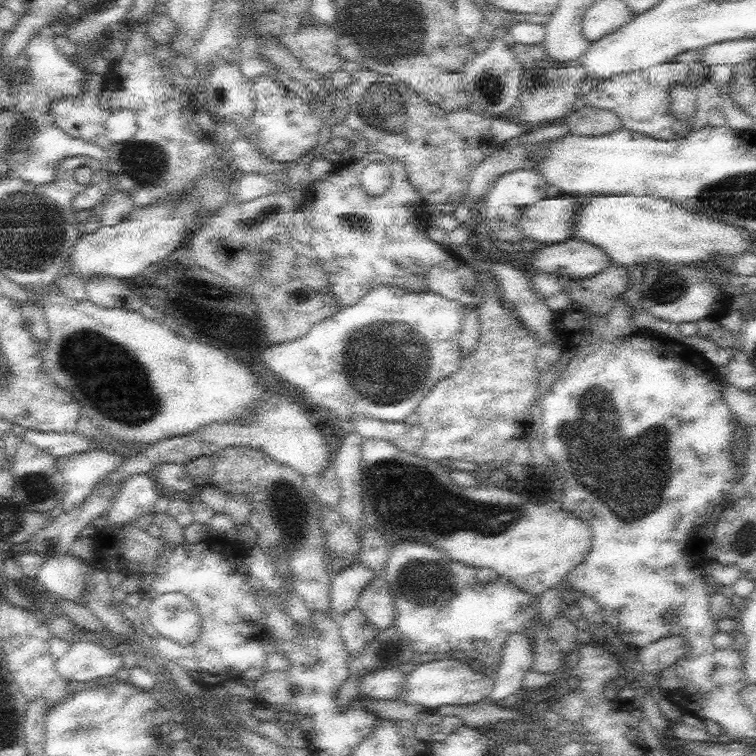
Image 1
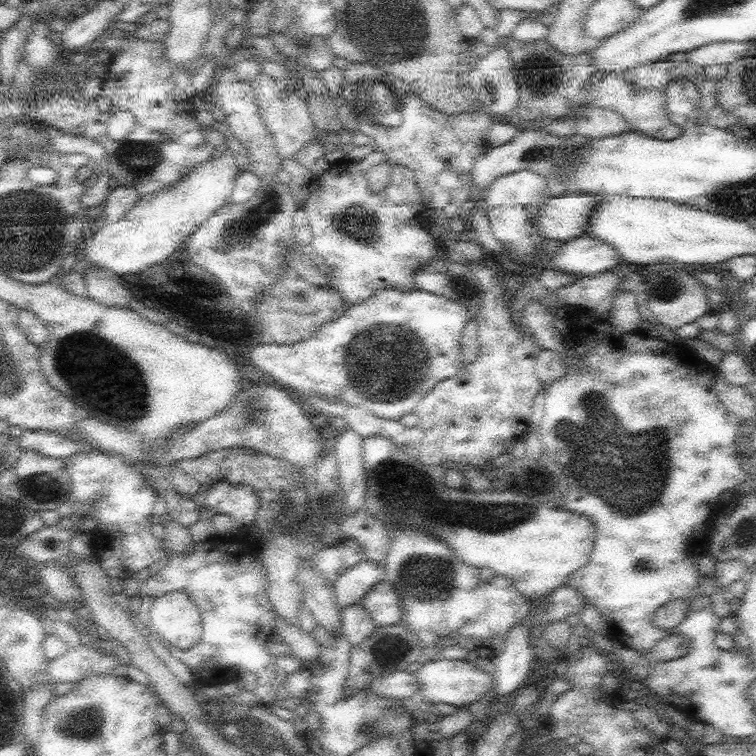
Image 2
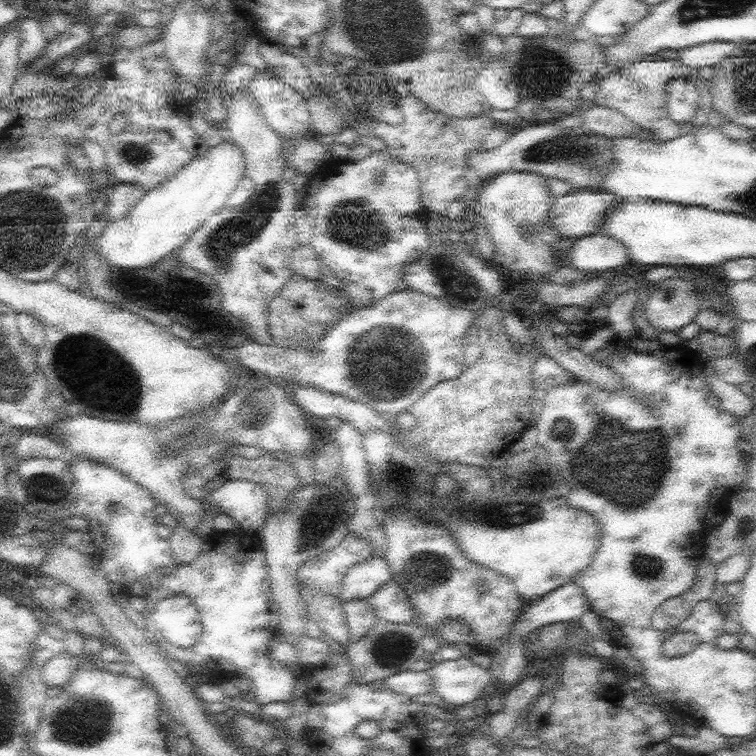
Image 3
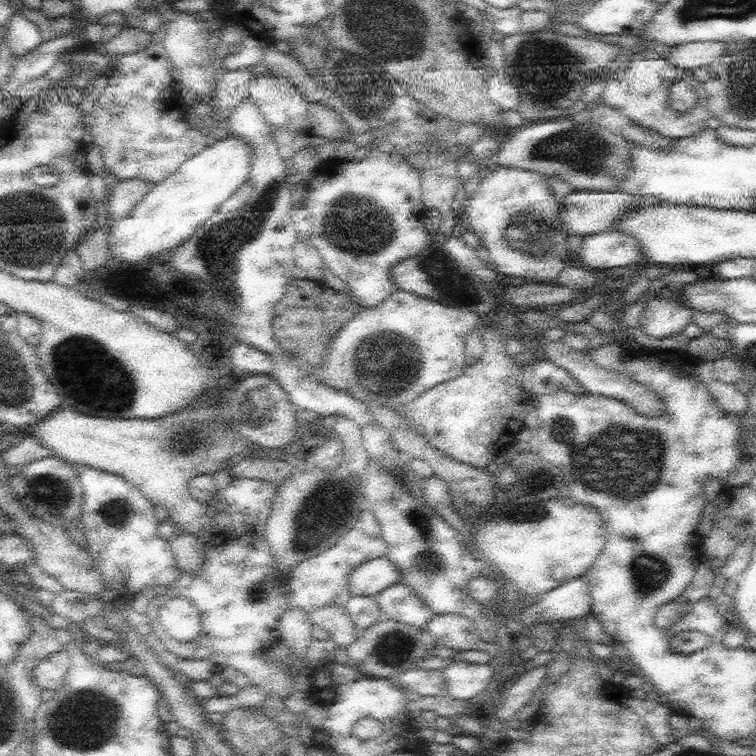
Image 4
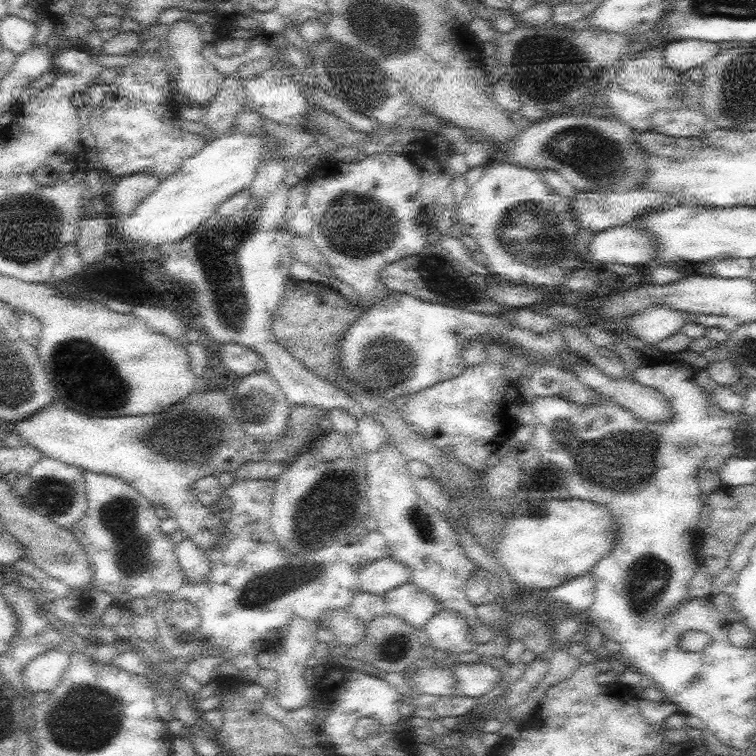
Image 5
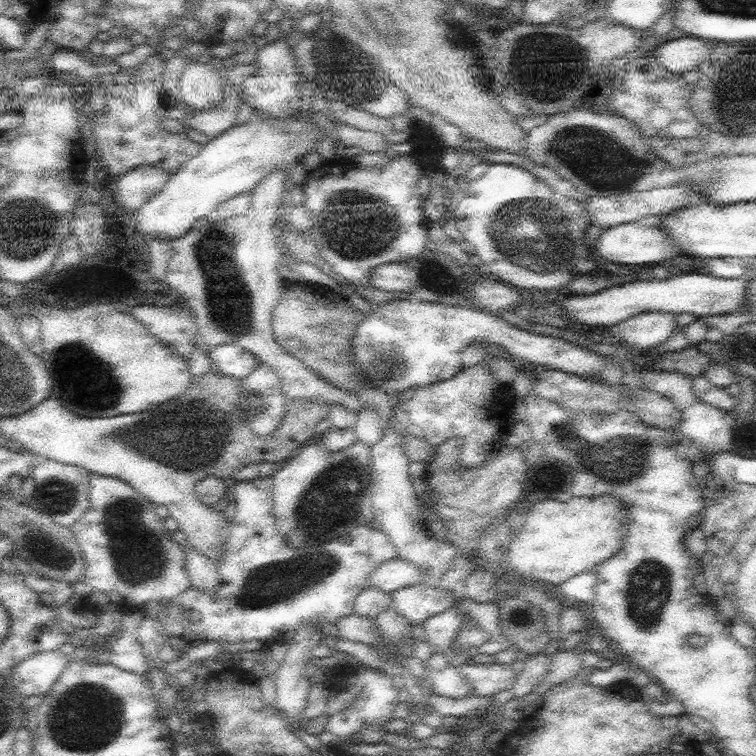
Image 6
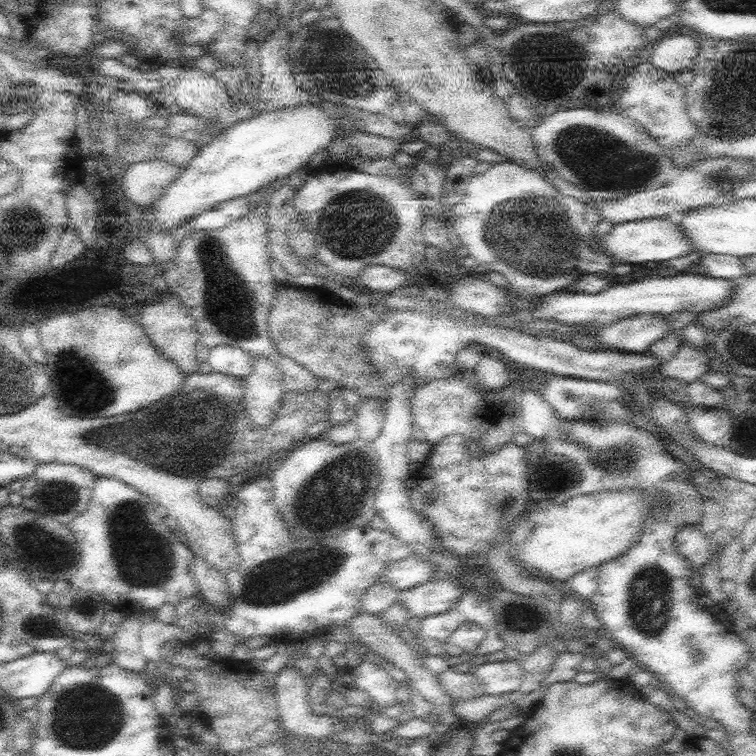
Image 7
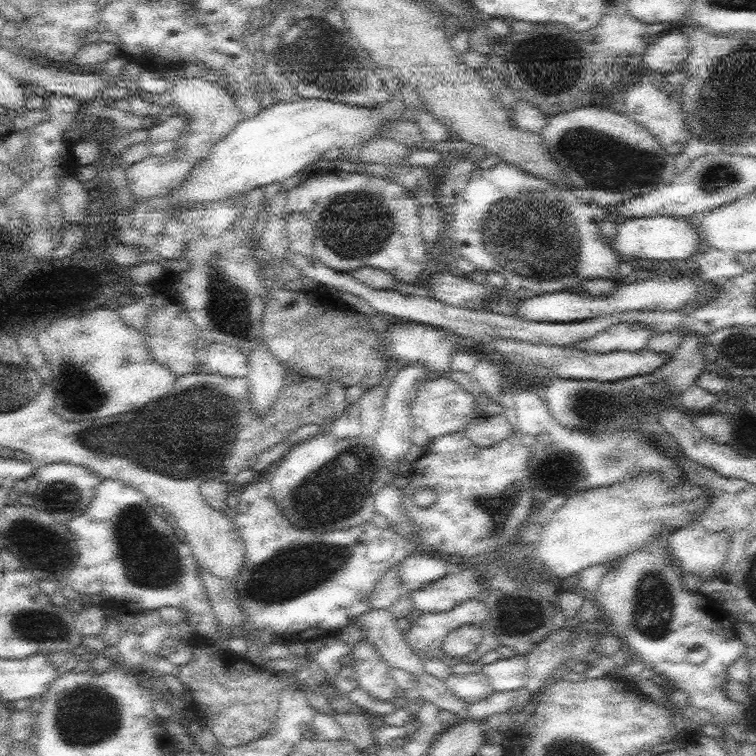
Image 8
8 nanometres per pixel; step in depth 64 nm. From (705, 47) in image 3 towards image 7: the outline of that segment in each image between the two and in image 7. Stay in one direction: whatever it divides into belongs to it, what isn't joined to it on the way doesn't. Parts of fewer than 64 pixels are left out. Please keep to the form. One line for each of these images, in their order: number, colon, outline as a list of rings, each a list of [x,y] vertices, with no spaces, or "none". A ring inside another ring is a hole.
4: [[[693,42],[693,44],[683,44],[671,50],[669,60],[679,68],[679,70],[687,70],[693,72],[699,66],[709,66],[711,62],[719,60],[725,52],[725,46],[729,44],[705,44],[705,42]]]
5: [[[681,40],[667,44],[663,52],[663,60],[669,68],[687,74],[691,68],[701,68],[705,62],[709,62],[713,56],[719,54],[721,44],[709,44],[701,40]]]
6: [[[685,36],[677,40],[669,40],[657,50],[657,60],[659,64],[673,72],[673,74],[687,74],[689,70],[697,68],[699,62],[705,62],[707,56],[711,56],[711,42]]]
7: [[[677,34],[657,42],[655,50],[651,52],[651,60],[655,68],[661,68],[675,76],[679,72],[687,72],[693,68],[699,50],[701,50],[699,42],[695,40],[693,34],[691,36]]]

